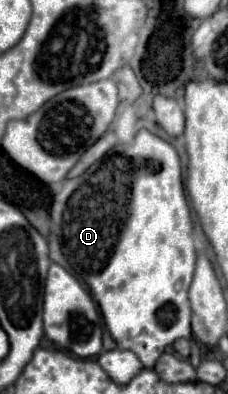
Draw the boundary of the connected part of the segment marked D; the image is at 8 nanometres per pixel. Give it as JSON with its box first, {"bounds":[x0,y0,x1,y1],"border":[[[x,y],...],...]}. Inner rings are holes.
{"bounds":[52,129,196,369],"border":[[[142,129],[142,131],[138,131],[136,139],[130,145],[116,145],[112,151],[108,151],[104,155],[104,159],[96,161],[88,171],[84,171],[84,175],[74,177],[74,179],[64,179],[60,193],[54,197],[54,203],[52,203],[52,233],[58,237],[58,241],[62,245],[62,253],[68,259],[68,263],[70,263],[72,271],[76,273],[76,277],[90,287],[90,293],[92,293],[92,297],[96,299],[96,303],[98,303],[98,307],[102,311],[104,323],[106,323],[112,339],[118,343],[120,349],[134,351],[138,355],[138,359],[142,361],[142,365],[150,369],[150,367],[156,365],[158,357],[164,353],[164,349],[168,345],[172,345],[180,337],[190,339],[188,289],[190,289],[194,267],[196,267],[196,249],[194,249],[194,241],[192,241],[190,207],[188,207],[184,185],[182,185],[180,157],[178,157],[176,149],[170,143],[166,143],[158,135],[150,133],[148,129]]]}

